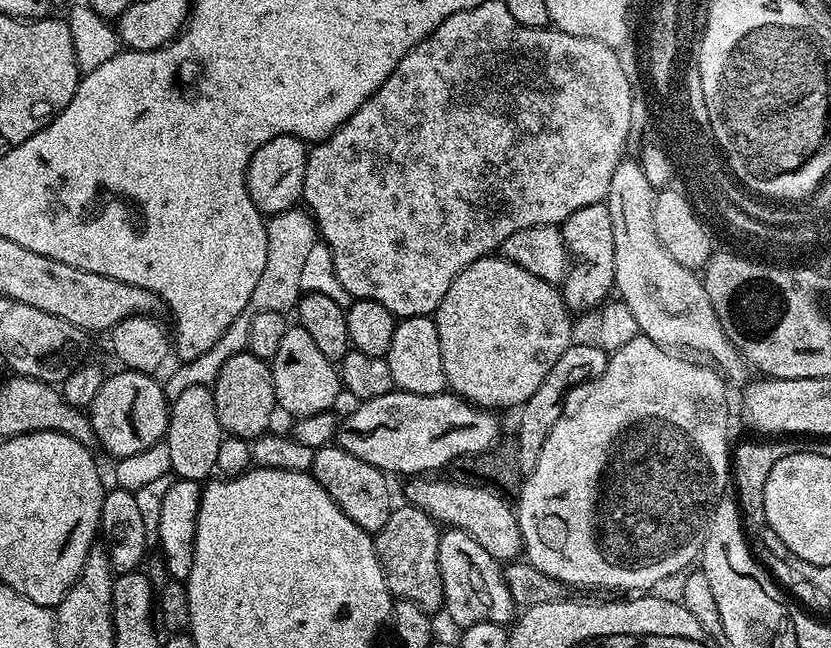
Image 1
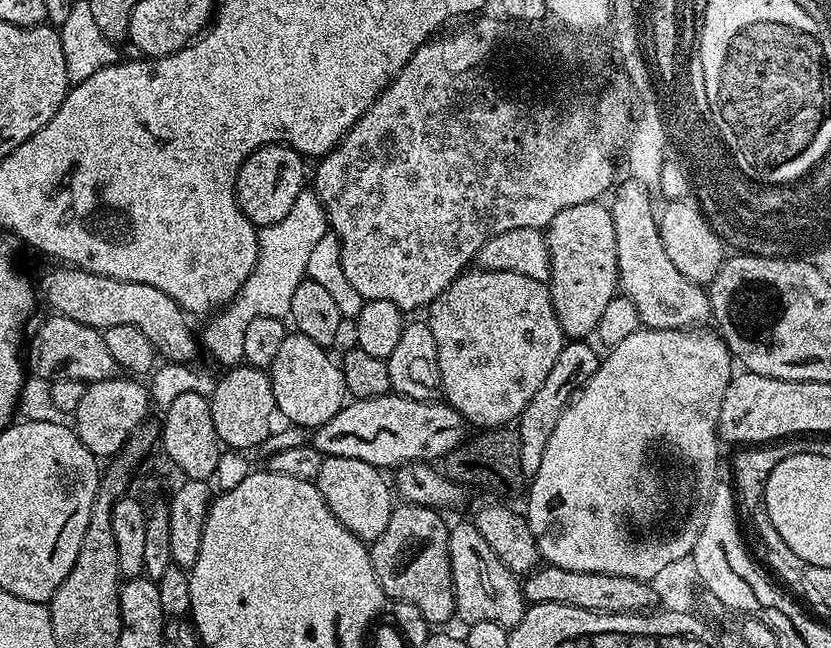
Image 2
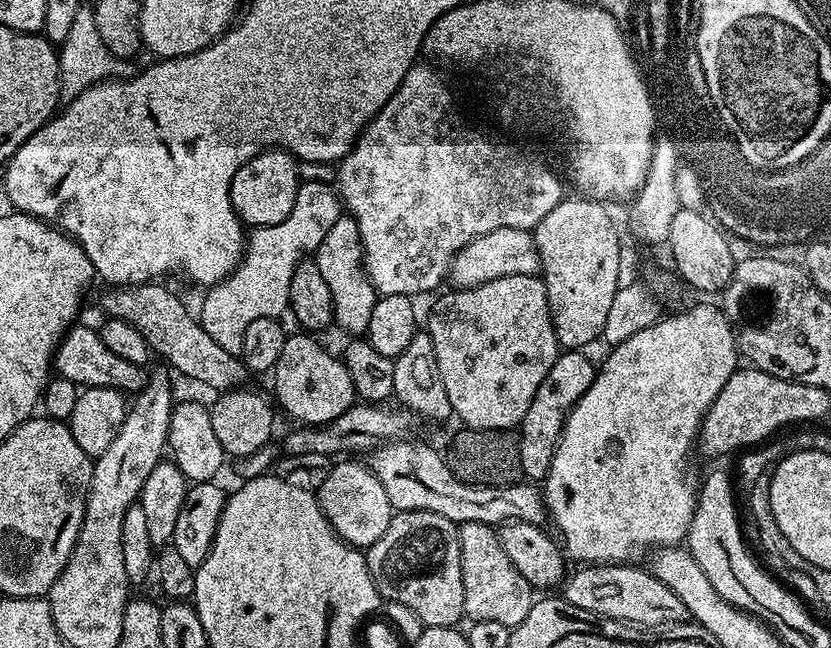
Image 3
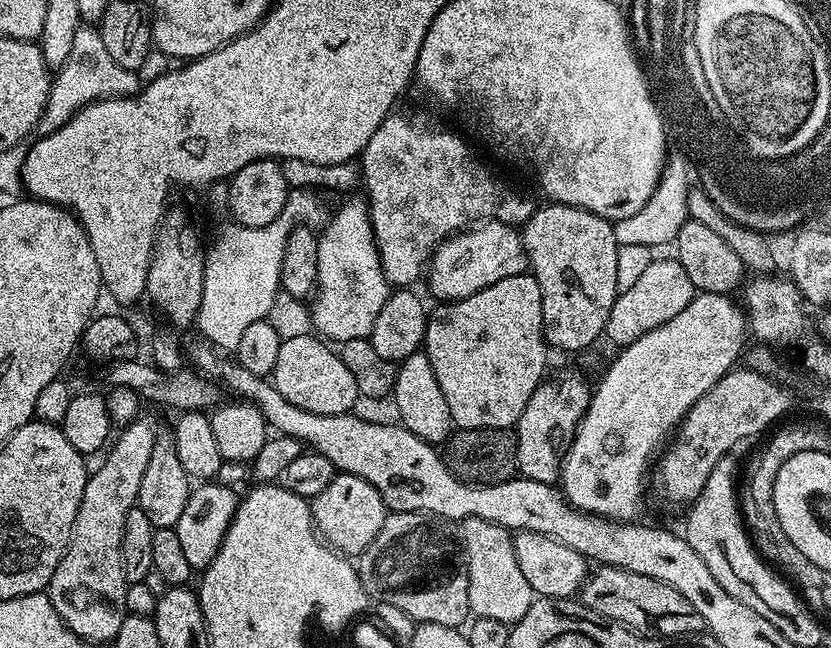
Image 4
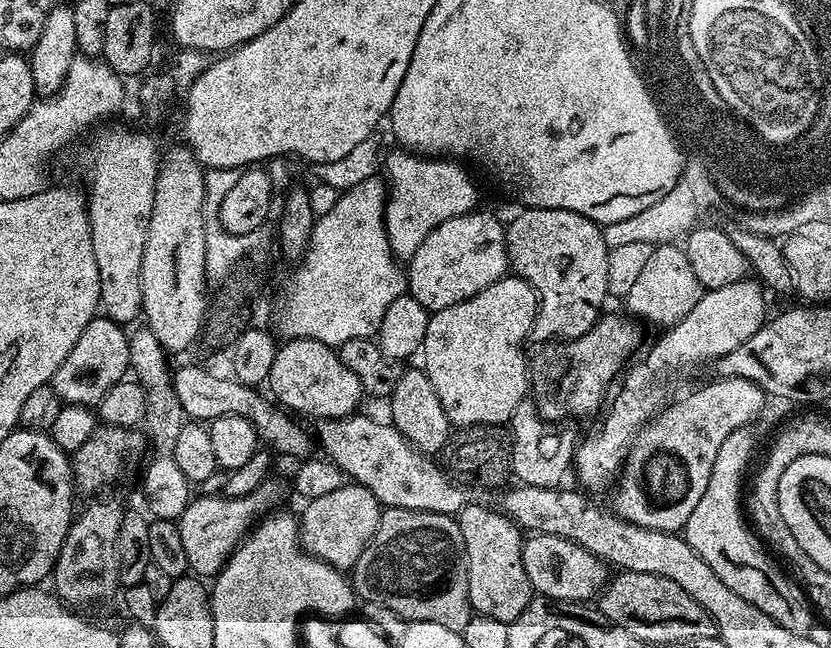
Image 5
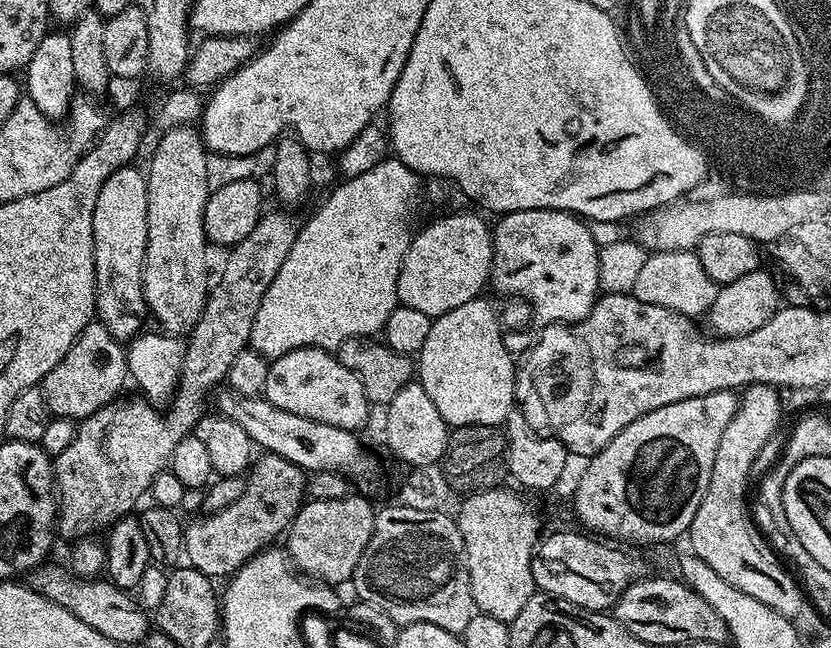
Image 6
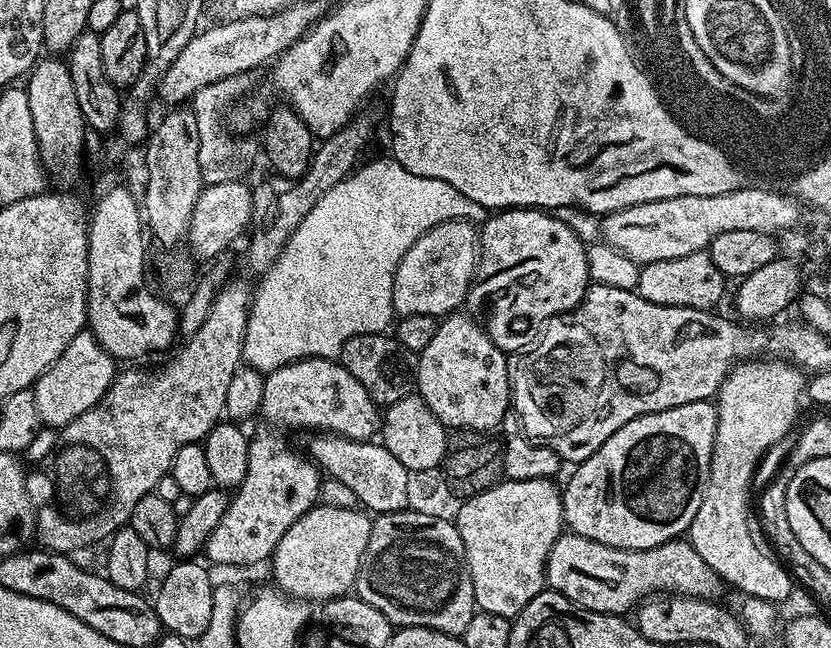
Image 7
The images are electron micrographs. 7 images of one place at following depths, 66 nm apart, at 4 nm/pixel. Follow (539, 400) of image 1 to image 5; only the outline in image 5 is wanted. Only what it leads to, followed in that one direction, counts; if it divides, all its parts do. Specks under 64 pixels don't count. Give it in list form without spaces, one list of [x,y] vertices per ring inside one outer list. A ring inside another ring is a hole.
[[[525,398],[518,402],[510,421],[512,434],[512,474],[521,485],[529,484],[539,488],[558,488],[565,483],[564,475],[569,475],[574,464],[578,447],[578,436],[570,429],[559,432],[555,423],[549,422],[536,409],[536,401]]]

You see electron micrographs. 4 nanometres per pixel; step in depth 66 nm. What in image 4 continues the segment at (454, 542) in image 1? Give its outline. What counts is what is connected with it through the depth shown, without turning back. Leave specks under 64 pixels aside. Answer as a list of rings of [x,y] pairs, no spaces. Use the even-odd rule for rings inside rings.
[[[466,518],[459,521],[458,540],[468,566],[468,611],[476,618],[494,618],[506,625],[514,625],[530,610],[534,593],[530,582],[518,570],[518,558],[514,558],[513,533],[507,528],[486,522],[482,518]]]

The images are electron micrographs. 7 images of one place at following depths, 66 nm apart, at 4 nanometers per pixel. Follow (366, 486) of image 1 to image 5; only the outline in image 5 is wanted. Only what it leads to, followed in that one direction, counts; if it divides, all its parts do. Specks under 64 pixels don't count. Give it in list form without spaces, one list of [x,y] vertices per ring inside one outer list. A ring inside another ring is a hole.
[[[346,482],[338,490],[333,490],[331,494],[326,494],[322,498],[314,498],[303,505],[304,513],[299,513],[298,527],[300,529],[300,544],[309,556],[315,556],[317,560],[326,562],[332,568],[341,570],[351,570],[362,558],[362,550],[374,538],[374,530],[378,530],[380,513],[382,506],[370,490],[366,490],[362,485],[355,482]]]

